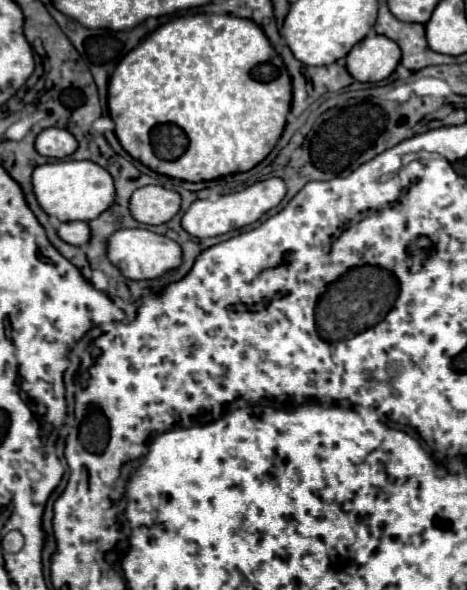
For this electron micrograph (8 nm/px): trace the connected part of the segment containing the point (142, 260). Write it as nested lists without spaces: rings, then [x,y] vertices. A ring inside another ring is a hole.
[[[127,228],[127,230],[117,230],[107,238],[107,258],[113,266],[121,270],[125,278],[149,280],[165,274],[167,270],[177,268],[181,264],[181,248],[171,238],[165,238],[151,230]]]

